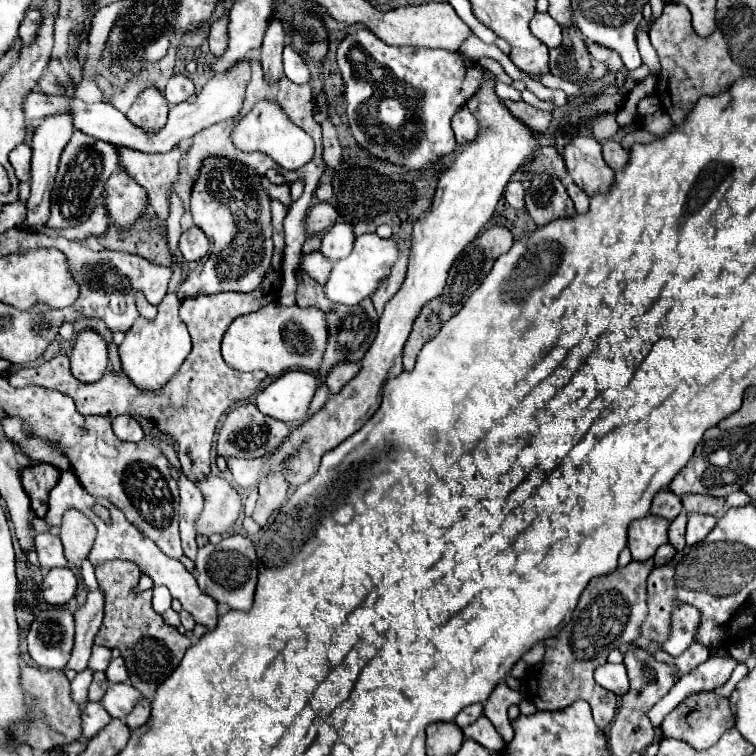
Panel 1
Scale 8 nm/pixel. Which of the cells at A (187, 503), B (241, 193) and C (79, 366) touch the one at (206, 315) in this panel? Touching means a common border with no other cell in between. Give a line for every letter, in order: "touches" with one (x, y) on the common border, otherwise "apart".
A: touches (187, 477)
B: touches (263, 276)
C: touches (79, 379)

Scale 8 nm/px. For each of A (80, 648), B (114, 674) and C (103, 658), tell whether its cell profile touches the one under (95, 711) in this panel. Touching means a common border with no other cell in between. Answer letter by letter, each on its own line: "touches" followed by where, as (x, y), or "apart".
A: apart
B: apart
C: apart

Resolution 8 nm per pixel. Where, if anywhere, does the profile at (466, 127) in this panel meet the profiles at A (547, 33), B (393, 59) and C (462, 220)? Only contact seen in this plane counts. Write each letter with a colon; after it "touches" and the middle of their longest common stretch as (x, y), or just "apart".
A: apart
B: touches (451, 126)
C: touches (477, 132)

